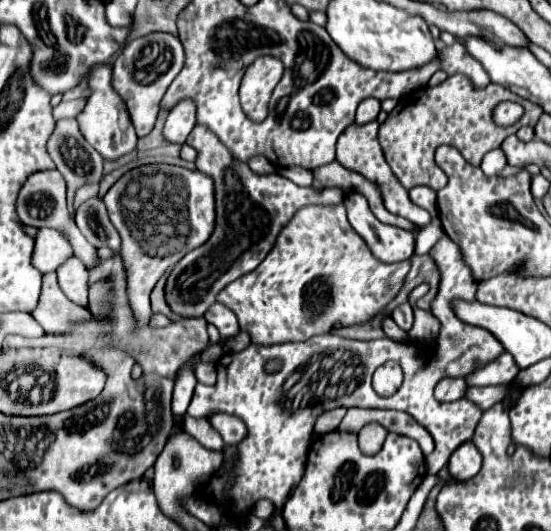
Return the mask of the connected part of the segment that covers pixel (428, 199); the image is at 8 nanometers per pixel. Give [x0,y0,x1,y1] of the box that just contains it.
[409,185,437,217]

